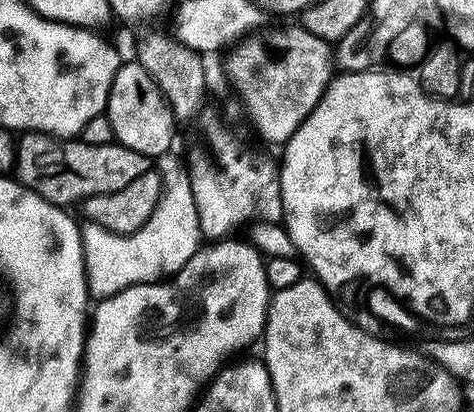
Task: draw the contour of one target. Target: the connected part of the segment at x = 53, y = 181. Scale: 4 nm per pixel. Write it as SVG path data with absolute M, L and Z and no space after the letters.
M23 132L16 144L16 179L25 188L44 197L49 204L77 205L96 194L124 190L140 174L151 171L151 157L120 143L92 146L80 138L47 136L45 132Z

